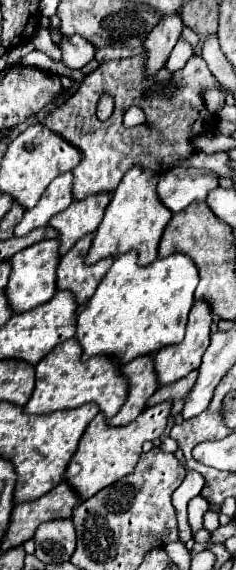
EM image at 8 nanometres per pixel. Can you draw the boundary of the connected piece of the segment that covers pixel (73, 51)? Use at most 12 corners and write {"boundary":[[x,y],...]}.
{"boundary":[[80,35],[64,39],[64,65],[82,69],[96,49]]}

